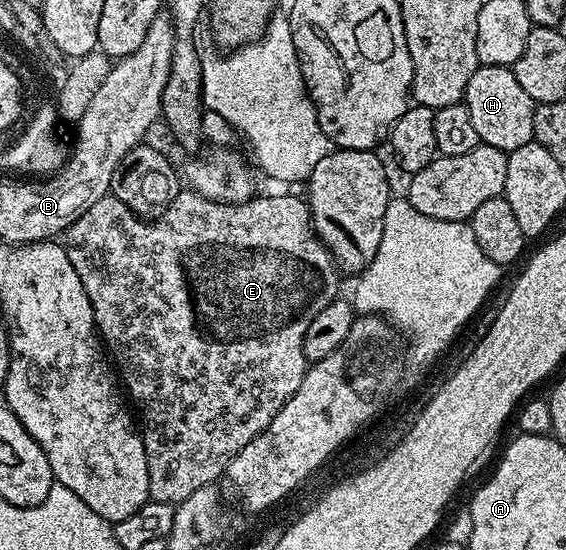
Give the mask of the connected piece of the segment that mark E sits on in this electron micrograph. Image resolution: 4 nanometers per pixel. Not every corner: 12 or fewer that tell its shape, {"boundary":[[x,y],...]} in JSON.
{"boundary":[[302,197],[65,249],[178,504],[301,388],[340,271]]}

